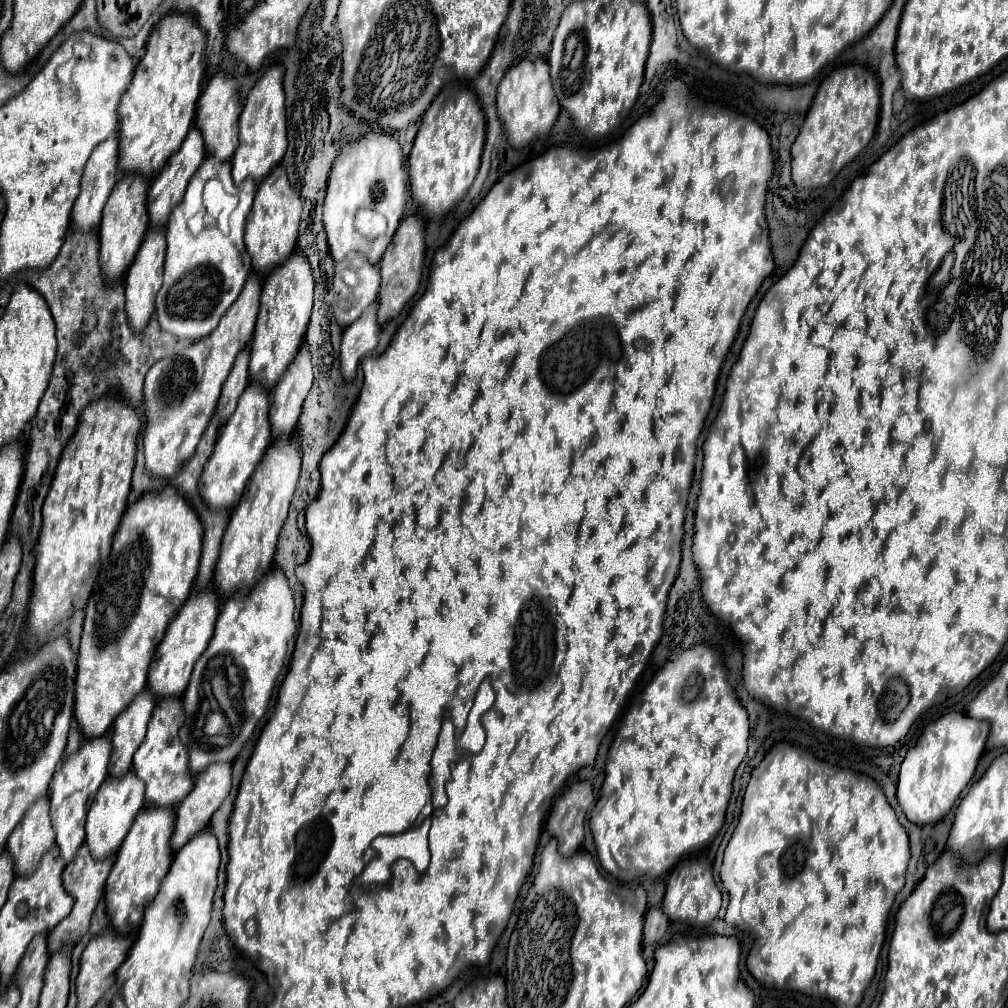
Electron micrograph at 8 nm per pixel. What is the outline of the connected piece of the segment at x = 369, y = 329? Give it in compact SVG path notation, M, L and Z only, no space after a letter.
M374 301L358 321L346 327L342 335L342 353L340 353L340 369L346 381L356 377L360 361L372 353L378 345L380 323L378 323L378 301Z

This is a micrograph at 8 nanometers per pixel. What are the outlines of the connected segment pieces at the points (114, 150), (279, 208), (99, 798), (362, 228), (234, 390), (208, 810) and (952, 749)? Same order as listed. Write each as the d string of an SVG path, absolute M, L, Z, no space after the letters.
M108 137L106 141L102 141L90 155L86 167L84 167L84 175L82 175L82 181L80 181L80 195L74 203L74 209L72 209L72 223L82 229L82 231L88 231L88 229L94 229L100 225L100 219L102 219L102 207L112 191L112 187L116 185L118 181L118 137Z
M276 165L268 177L258 185L252 211L246 219L246 251L252 257L252 267L258 275L270 273L280 261L286 261L296 251L296 237L298 237L298 223L302 213L302 199L288 181L286 169Z
M128 771L122 777L108 777L104 785L100 785L86 821L86 845L88 849L92 849L94 857L108 857L120 847L142 805L144 805L144 783L136 777L134 771Z
M358 211L354 225L356 225L356 231L366 239L376 239L386 231L384 217L372 211Z
M246 345L246 349L238 353L234 367L222 387L222 395L220 395L216 413L220 413L220 417L224 417L224 421L236 409L236 401L248 383L248 363L250 363L250 345Z
M212 763L206 771L202 771L196 777L194 789L190 791L190 795L178 805L176 811L176 825L174 825L174 835L172 835L172 851L180 851L186 841L190 841L200 829L208 827L214 811L222 805L222 801L228 797L230 793L230 783L232 783L232 763Z
M954 711L942 715L922 731L916 745L906 753L898 775L898 801L908 821L928 825L944 819L964 787L970 783L980 755L986 749L986 741L988 723Z

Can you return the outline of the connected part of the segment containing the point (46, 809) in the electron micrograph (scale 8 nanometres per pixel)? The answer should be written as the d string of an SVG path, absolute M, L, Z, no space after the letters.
M38 799L32 803L12 835L8 837L6 849L14 857L16 875L32 873L36 861L54 845L54 829L50 821L50 801Z

